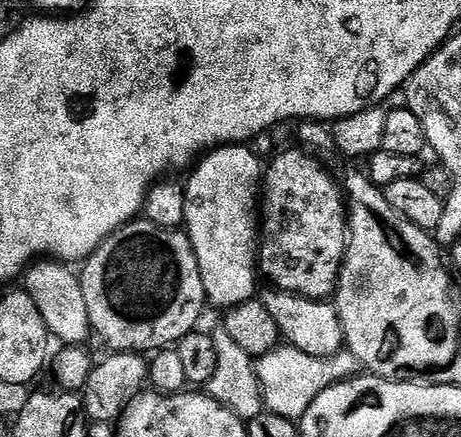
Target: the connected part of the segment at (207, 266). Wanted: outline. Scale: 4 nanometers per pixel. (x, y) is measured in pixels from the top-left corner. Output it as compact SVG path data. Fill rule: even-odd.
M223 145L209 151L186 182L185 231L193 244L197 265L200 266L201 281L207 303L212 307L229 311L253 299L258 279L258 250L260 247L260 187L264 178L264 166L247 145Z

